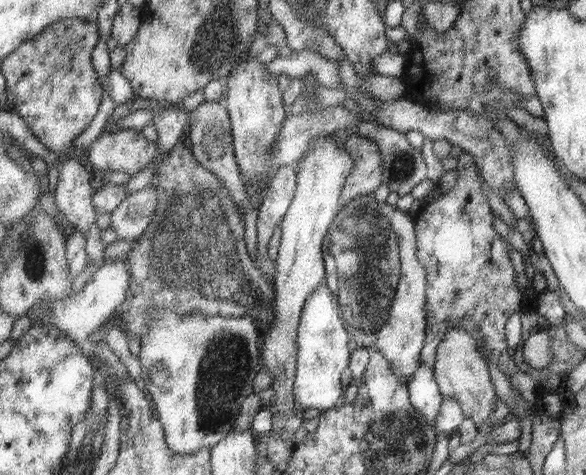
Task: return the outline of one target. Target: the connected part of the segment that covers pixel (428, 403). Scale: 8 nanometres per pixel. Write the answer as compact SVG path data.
M422 366L416 371L414 379L408 383L411 402L426 416L430 426L436 427L436 420L445 398L439 390L433 368Z

